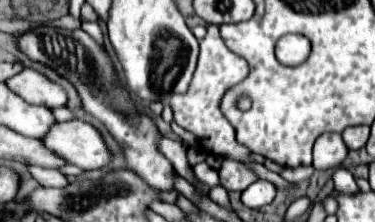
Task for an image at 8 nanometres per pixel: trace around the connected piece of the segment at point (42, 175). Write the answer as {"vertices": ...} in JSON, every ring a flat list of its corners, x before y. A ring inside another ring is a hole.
{"vertices":[[28,165,28,171,44,187,65,188,69,184,67,178,58,170]]}

